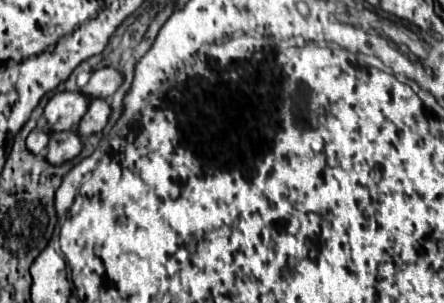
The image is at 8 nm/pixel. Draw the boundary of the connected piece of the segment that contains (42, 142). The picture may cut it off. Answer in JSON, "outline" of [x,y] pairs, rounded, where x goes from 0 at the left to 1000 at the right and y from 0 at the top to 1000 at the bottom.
{"outline":[[[86,416],[86,422],[77,422],[72,436],[68,436],[68,449],[59,455],[59,482],[63,482],[63,495],[72,502],[72,508],[95,508],[95,495],[108,482],[108,436],[95,422],[95,416]]]}

